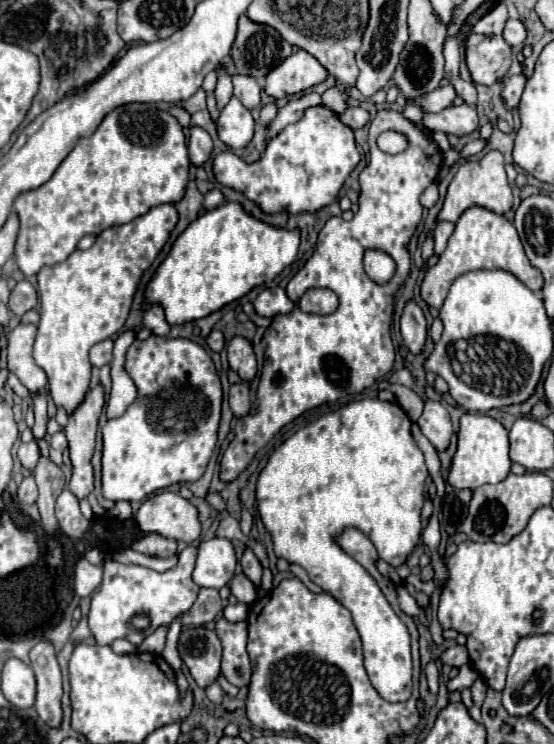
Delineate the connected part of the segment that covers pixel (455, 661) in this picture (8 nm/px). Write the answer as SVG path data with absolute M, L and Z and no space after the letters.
M452 646L452 648L446 648L442 654L440 654L440 660L444 664L450 664L450 666L464 666L468 664L468 650L466 646Z

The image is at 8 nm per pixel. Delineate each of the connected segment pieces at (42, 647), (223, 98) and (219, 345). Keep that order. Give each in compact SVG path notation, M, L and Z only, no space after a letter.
M46 640L38 642L30 650L32 670L36 674L38 682L38 694L36 694L36 712L44 720L44 724L52 728L60 728L62 724L62 674L60 666L56 662L54 646Z
M224 70L218 72L218 84L216 84L214 92L216 92L218 110L222 110L228 104L228 100L232 98L232 80L230 80L230 76Z
M212 330L212 332L208 334L208 338L206 338L206 344L208 344L208 348L212 348L214 352L220 352L220 350L224 348L224 336L222 336L222 332L220 332L220 330Z

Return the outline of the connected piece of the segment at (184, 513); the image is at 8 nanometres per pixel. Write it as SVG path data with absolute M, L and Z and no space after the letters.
M174 492L150 496L140 506L136 522L146 534L156 532L166 538L184 540L186 544L196 542L202 532L196 506Z

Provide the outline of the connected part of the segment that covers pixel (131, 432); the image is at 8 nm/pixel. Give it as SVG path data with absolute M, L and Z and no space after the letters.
M150 336L146 342L134 340L126 354L126 372L138 388L138 398L122 416L108 420L102 428L102 494L114 502L142 502L156 490L168 488L172 484L200 480L216 446L222 408L222 384L206 350L186 338L168 340Z

